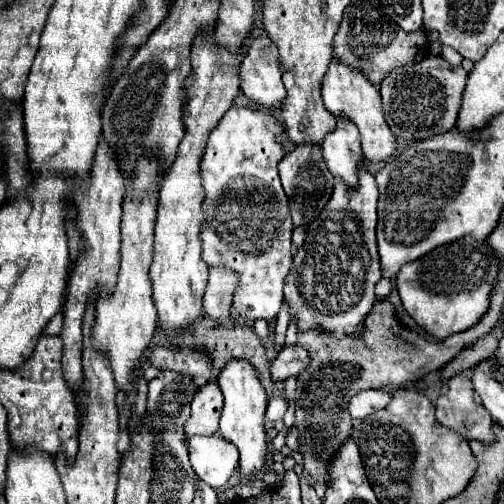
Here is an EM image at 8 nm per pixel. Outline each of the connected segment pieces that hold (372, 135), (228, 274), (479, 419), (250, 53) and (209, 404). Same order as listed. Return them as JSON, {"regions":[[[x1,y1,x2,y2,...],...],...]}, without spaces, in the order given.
{"regions":[[[333,61,327,75,325,75,325,79,323,79,323,105,335,117,345,117,347,121,357,125,357,129,361,133,363,155,365,155,367,161,379,163,379,161,385,161,387,157,391,157,395,153,397,139,393,137,389,125,385,123,379,89,373,83,369,83,363,73]],[[209,267,209,281,203,295,203,309,211,319,221,321,225,327,231,327,231,299,237,285,237,273,225,267]],[[457,373,449,379,449,391,437,399,435,407,441,425,461,433,467,441,477,439,489,445,493,443,493,421,483,405,475,403,471,377,465,373]],[[255,29,241,65,241,91,261,107,275,107,285,99,281,73,277,65,277,47,269,41,265,31]],[[215,383,201,387,191,401,191,417,185,421,185,437,193,435,213,435,219,427,223,407,221,389]]]}

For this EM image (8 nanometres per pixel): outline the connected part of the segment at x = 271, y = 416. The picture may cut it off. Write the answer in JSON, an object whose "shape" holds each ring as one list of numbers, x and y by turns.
{"shape":[[271,397,265,417,267,417,267,421,277,421,285,415,285,411,287,411,287,401,283,397]]}

